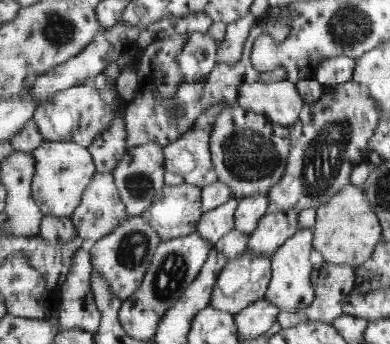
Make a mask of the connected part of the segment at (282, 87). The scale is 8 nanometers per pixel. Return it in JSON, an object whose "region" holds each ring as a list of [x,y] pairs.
{"region":[[[263,76],[240,86],[238,103],[245,109],[268,114],[271,121],[289,127],[300,119],[306,104],[296,82],[272,81]]]}

